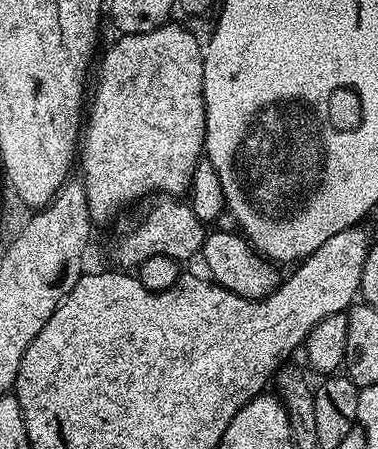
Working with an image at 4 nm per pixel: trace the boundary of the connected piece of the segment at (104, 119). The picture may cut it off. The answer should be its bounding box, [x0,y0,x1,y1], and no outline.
[80,25,206,224]

